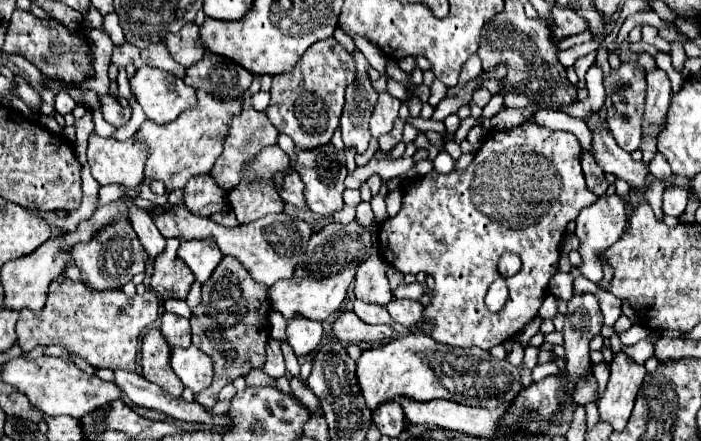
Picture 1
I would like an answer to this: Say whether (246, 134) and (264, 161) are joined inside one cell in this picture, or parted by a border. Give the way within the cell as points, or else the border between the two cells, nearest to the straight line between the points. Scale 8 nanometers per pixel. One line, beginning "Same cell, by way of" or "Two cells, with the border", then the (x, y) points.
Two cells, with the border (228, 191), (233, 190), (233, 188), (236, 188), (241, 183), (241, 178), (244, 171), (248, 170), (250, 161), (261, 150), (277, 145)

